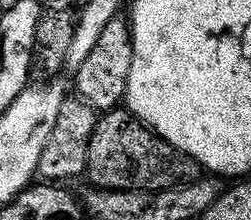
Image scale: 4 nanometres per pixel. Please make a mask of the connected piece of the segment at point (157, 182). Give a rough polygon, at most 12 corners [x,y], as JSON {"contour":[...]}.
{"contour":[[122,110],[89,137],[90,186],[160,191],[200,178],[193,157]]}

